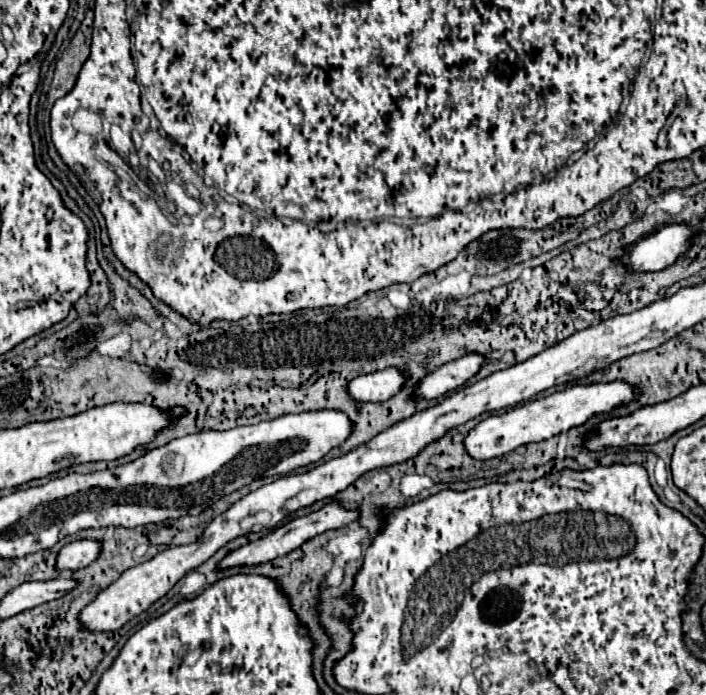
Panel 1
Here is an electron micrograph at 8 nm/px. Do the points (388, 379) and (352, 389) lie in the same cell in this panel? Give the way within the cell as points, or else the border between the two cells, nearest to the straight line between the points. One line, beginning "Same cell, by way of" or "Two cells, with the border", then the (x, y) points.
Same cell, by way of (373, 387)

